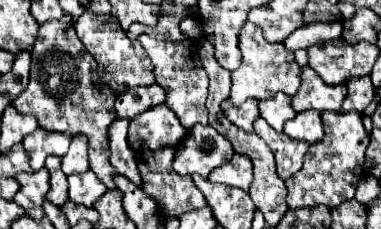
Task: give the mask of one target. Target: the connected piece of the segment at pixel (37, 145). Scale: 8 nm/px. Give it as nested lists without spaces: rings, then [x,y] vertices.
[[[37,128],[35,132],[31,132],[25,140],[23,146],[31,158],[31,168],[39,170],[45,166],[45,158],[51,154],[57,156],[65,156],[71,144],[71,136],[61,134],[61,132],[49,132],[43,128]]]

